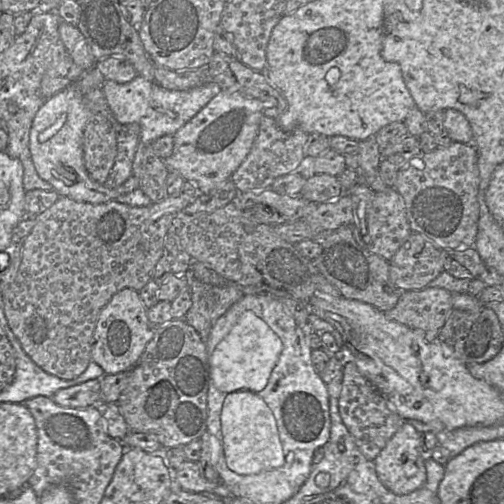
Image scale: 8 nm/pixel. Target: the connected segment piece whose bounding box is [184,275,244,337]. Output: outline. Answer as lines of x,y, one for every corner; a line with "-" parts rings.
191,275
189,291
192,304
184,320
199,335
207,337
217,319
244,295
241,287
236,284
215,286
204,283

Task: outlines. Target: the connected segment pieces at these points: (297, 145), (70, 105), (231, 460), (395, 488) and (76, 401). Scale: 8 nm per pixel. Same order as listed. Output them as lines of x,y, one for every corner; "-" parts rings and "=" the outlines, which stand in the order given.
263,115
260,119
259,131
253,142
250,152
233,172
230,179
235,184
239,192
248,190
263,190
270,188
274,180
283,175
300,172
300,165
305,157
305,145
308,134
294,129
283,130
277,120
=
94,66
80,79
45,100
37,111
30,129
29,148
38,175
50,183
60,196
87,203
105,203
139,188
139,180
130,176
123,184
107,187
94,181
88,174
83,160
83,131
90,117
84,103
87,92
102,89
105,78
=
249,390
228,393
221,412
223,450
227,466
240,475
258,474
285,462
277,422
266,402
=
405,422
389,439
374,459
376,473
382,484
397,495
406,495
421,488
427,478
425,460
420,456
421,433
=
92,379
80,384
59,389
52,399
69,408
98,406
100,403
100,379

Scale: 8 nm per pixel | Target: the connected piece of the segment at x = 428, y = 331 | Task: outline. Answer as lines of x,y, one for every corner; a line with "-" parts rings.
425,287
403,291
395,307
384,312
388,319
424,332
427,341
438,340
438,333
453,310
453,294
444,288

